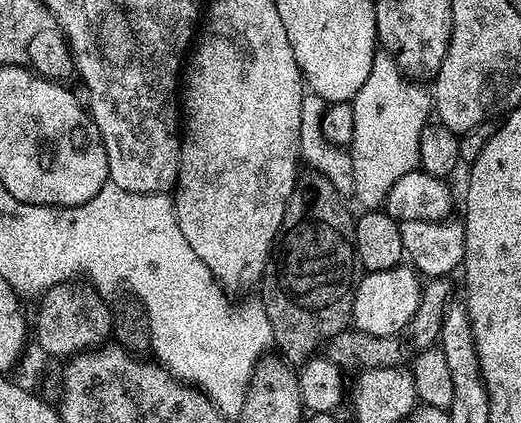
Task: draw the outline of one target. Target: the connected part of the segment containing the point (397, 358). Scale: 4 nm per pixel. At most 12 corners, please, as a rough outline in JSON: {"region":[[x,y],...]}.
{"region":[[432,277],[401,334],[348,328],[322,357],[344,371],[406,367],[438,343],[451,286]]}

